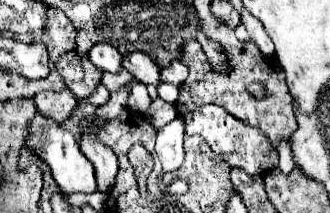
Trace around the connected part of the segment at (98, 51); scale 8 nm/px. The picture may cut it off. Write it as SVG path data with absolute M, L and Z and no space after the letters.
M107 43L95 45L89 53L89 59L101 71L109 71L109 73L119 73L121 71L121 55L113 45L107 45Z

